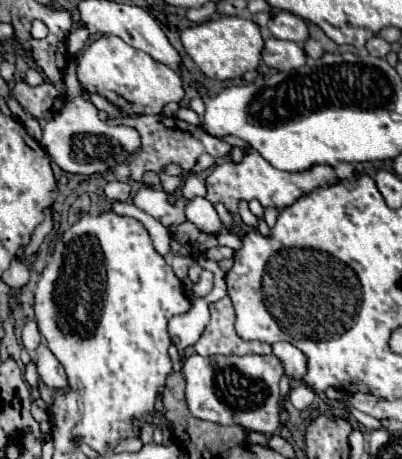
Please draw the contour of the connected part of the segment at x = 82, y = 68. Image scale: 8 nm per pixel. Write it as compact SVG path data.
M102 35L94 43L90 43L90 47L84 49L78 57L76 75L84 91L106 97L126 115L162 113L166 103L180 101L184 97L182 77L178 71L156 63L148 53L134 49L116 35Z

